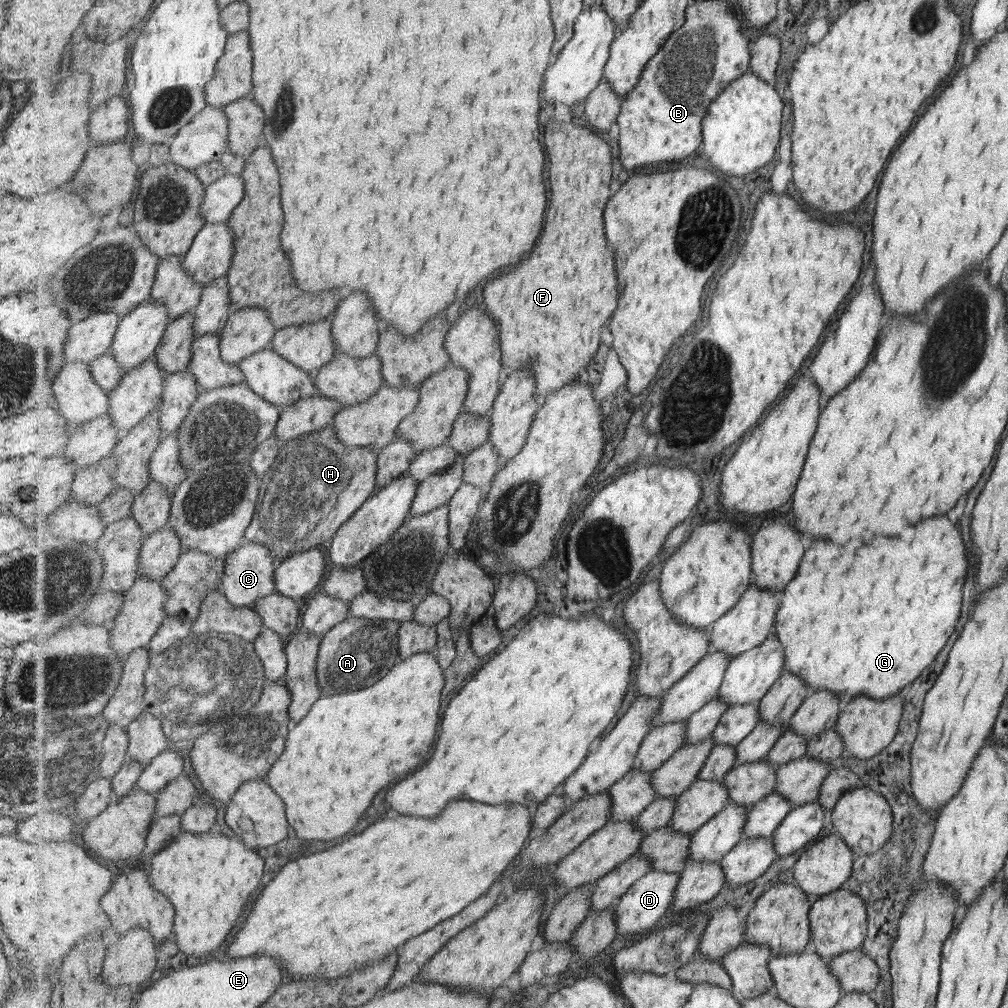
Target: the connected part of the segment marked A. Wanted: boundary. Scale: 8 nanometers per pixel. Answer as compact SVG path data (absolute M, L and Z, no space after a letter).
M350 615L323 636L318 656L318 677L324 695L373 686L399 663L399 629L402 622Z

